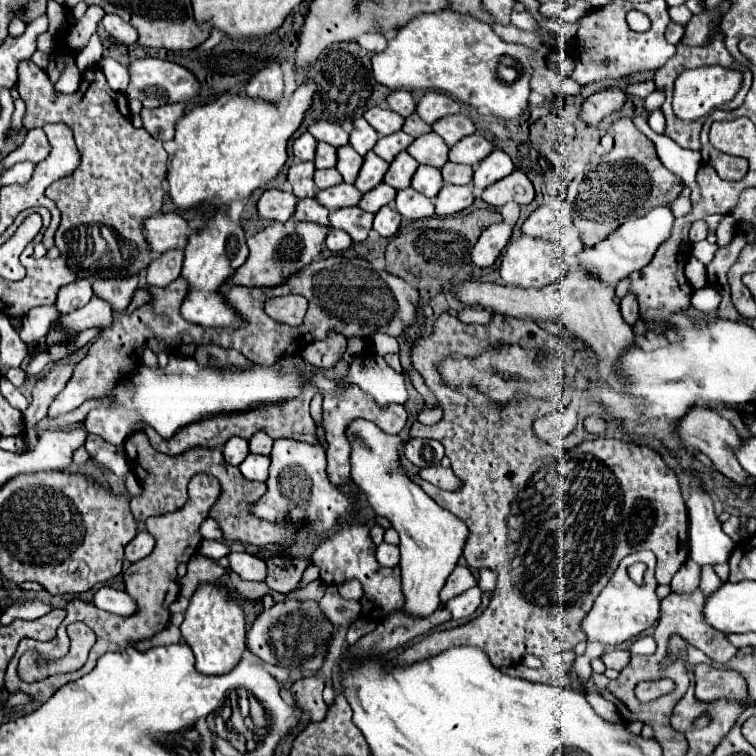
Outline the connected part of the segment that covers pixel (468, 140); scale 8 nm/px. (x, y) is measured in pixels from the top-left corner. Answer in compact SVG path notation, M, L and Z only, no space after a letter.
M473 133L473 135L463 137L449 149L449 161L475 167L479 159L485 159L491 151L493 151L493 143L485 135Z

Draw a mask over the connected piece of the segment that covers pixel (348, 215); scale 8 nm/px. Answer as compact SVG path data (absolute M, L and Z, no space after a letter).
M343 207L329 213L331 227L343 229L353 241L365 241L369 229L373 227L373 215L359 207Z

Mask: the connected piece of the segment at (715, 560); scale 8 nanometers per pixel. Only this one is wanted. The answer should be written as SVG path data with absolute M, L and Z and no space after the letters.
M693 483L691 497L687 499L689 509L689 557L699 565L727 563L735 541L721 529L715 517L711 497Z

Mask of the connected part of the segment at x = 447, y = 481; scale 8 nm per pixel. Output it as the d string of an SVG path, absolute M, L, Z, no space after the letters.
M427 467L427 469L421 469L419 471L419 477L429 481L431 485L437 485L445 491L453 491L461 485L461 481L453 475L451 469L445 469L445 467Z

